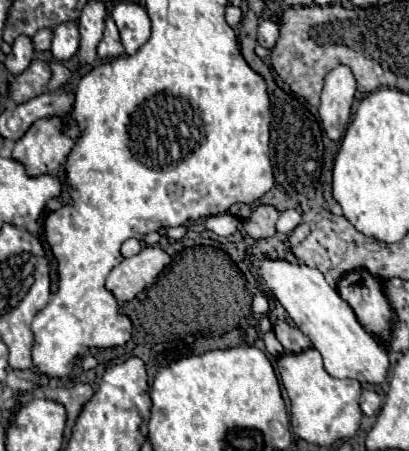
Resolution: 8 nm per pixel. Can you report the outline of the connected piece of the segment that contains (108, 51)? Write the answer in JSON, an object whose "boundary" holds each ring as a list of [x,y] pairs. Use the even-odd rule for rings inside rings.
{"boundary":[[[111,16],[105,20],[105,34],[103,34],[103,38],[101,38],[99,46],[97,46],[97,54],[103,60],[117,58],[117,56],[125,54],[123,44],[119,40],[119,30],[117,30],[117,26],[115,26],[115,22],[113,22]]]}

